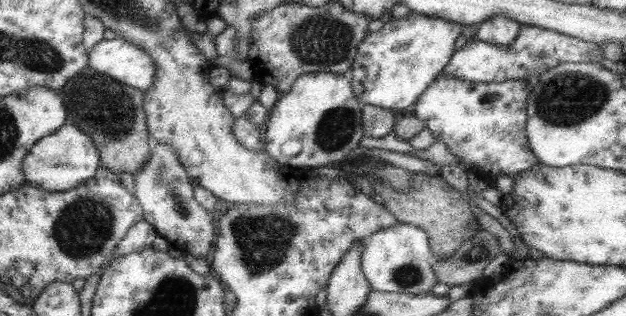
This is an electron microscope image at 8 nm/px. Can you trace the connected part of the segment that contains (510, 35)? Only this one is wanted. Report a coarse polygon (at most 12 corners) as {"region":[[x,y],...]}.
{"region":[[493,16],[477,24],[473,38],[507,48],[519,22]]}

